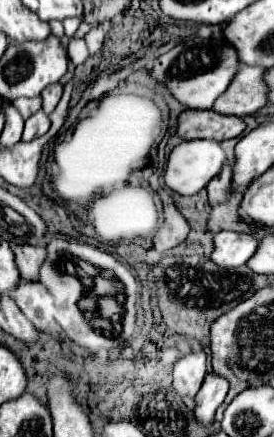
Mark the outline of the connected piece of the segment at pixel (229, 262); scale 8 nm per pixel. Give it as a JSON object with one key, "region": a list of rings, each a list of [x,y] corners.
{"region":[[[219,232],[215,234],[213,244],[215,248],[209,258],[221,268],[239,268],[257,250],[257,238],[253,238],[251,234],[237,232]]]}

